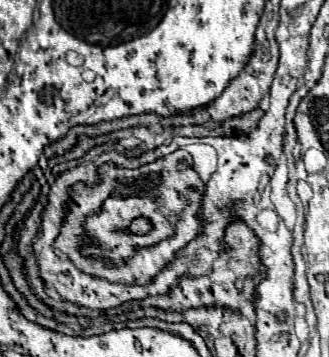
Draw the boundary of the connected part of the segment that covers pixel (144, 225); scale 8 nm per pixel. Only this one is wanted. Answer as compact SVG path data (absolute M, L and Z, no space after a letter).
M137 216L131 220L129 228L127 228L127 234L149 234L151 232L151 220L145 218L145 216Z

